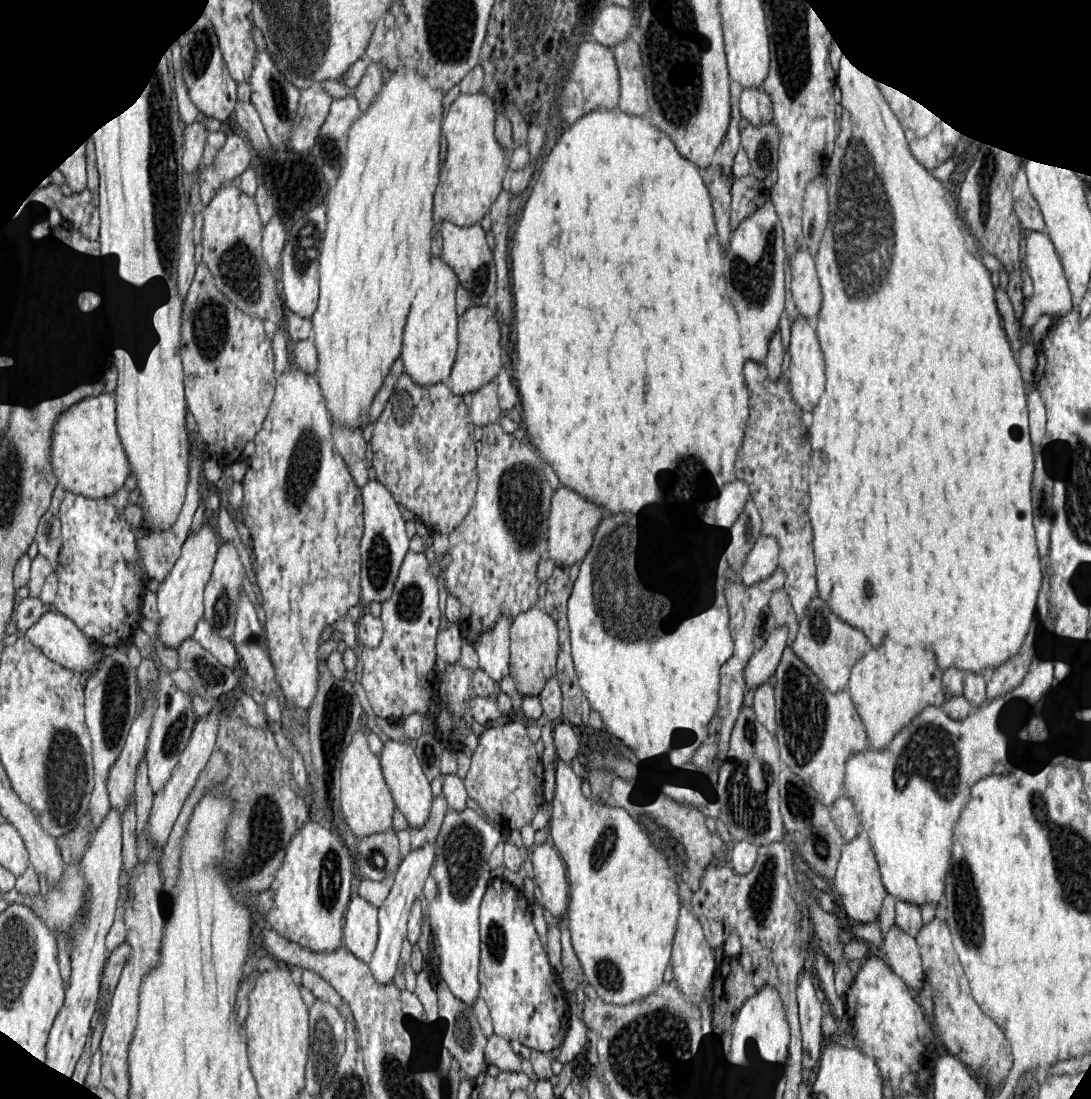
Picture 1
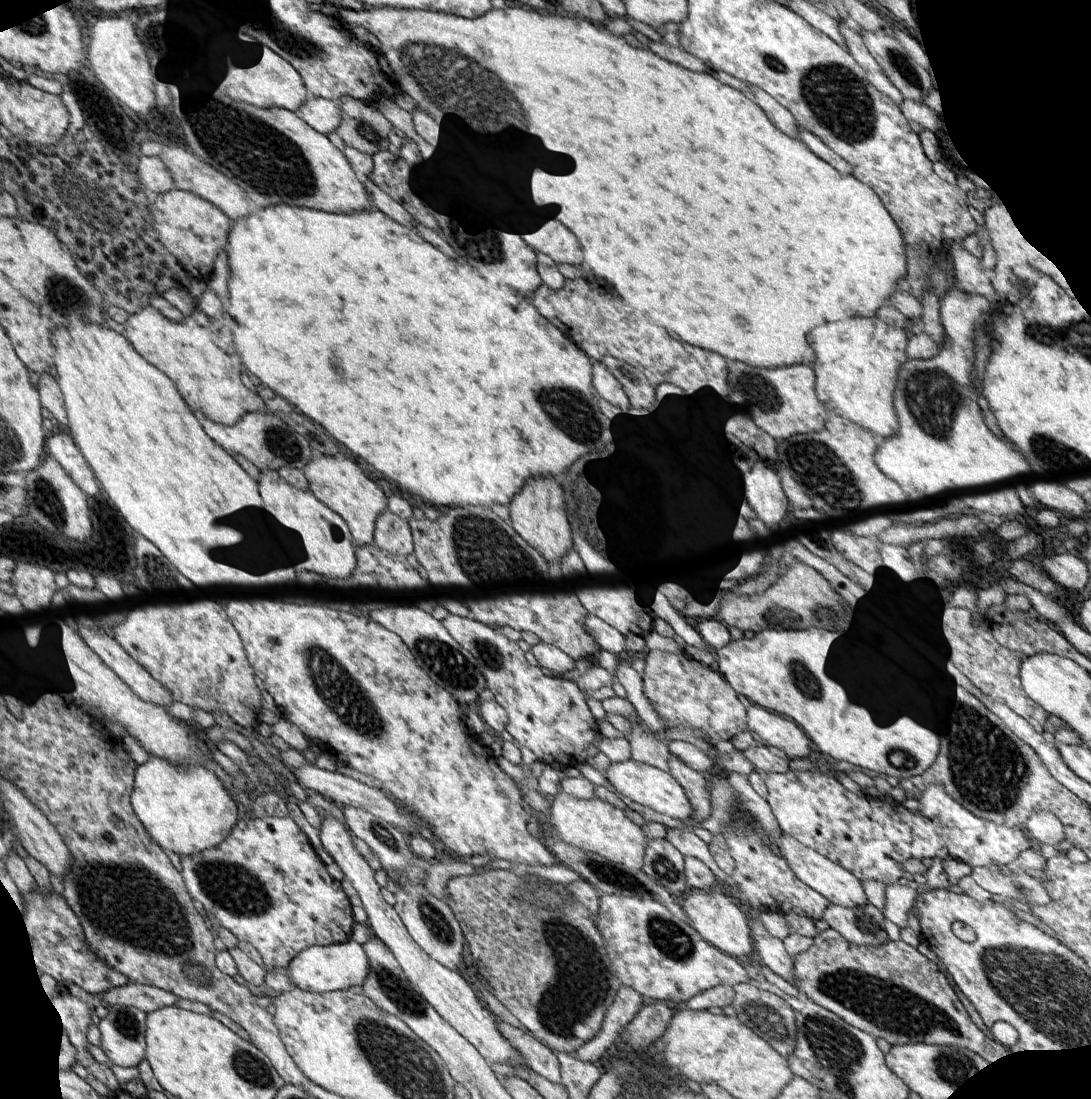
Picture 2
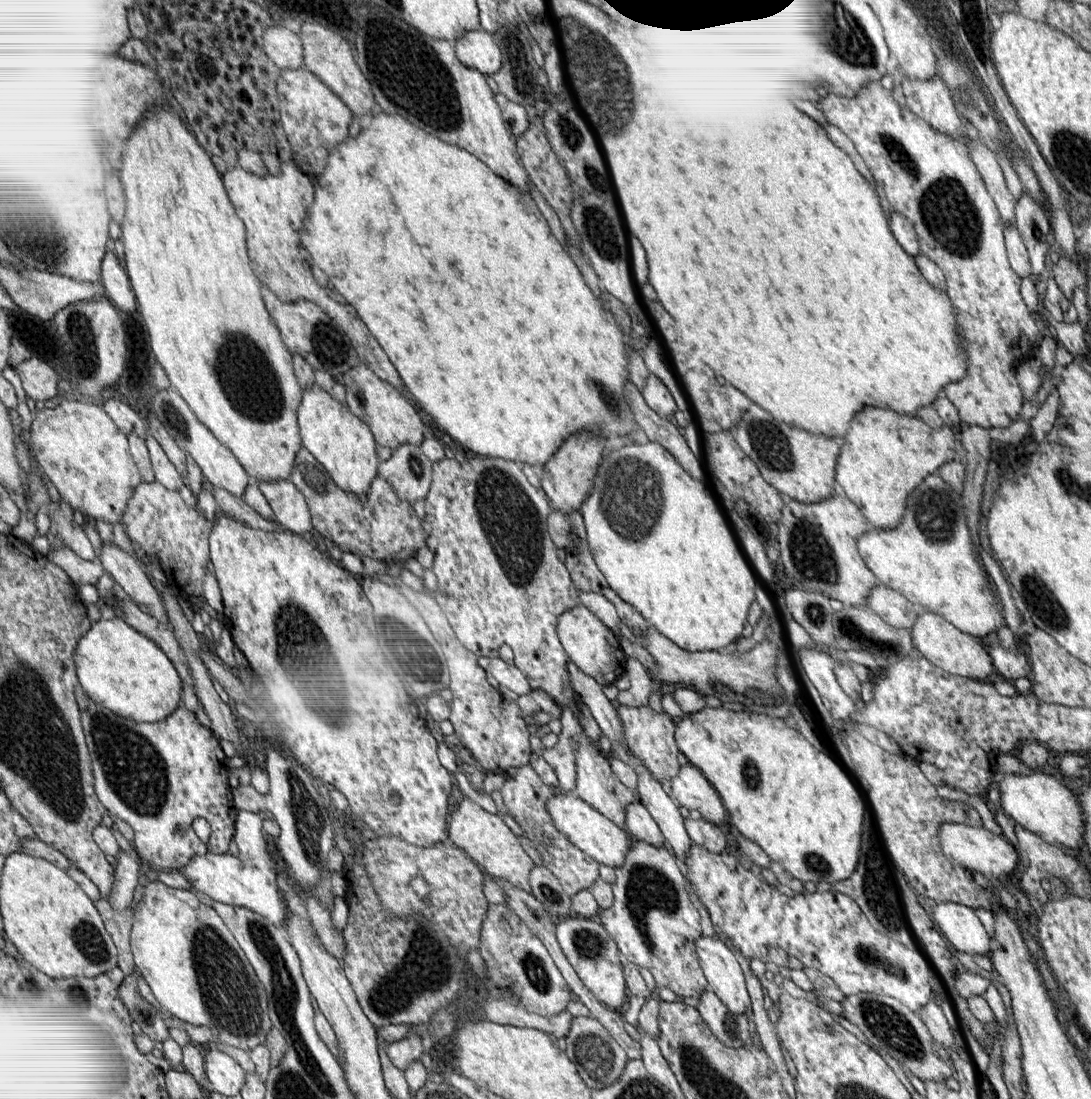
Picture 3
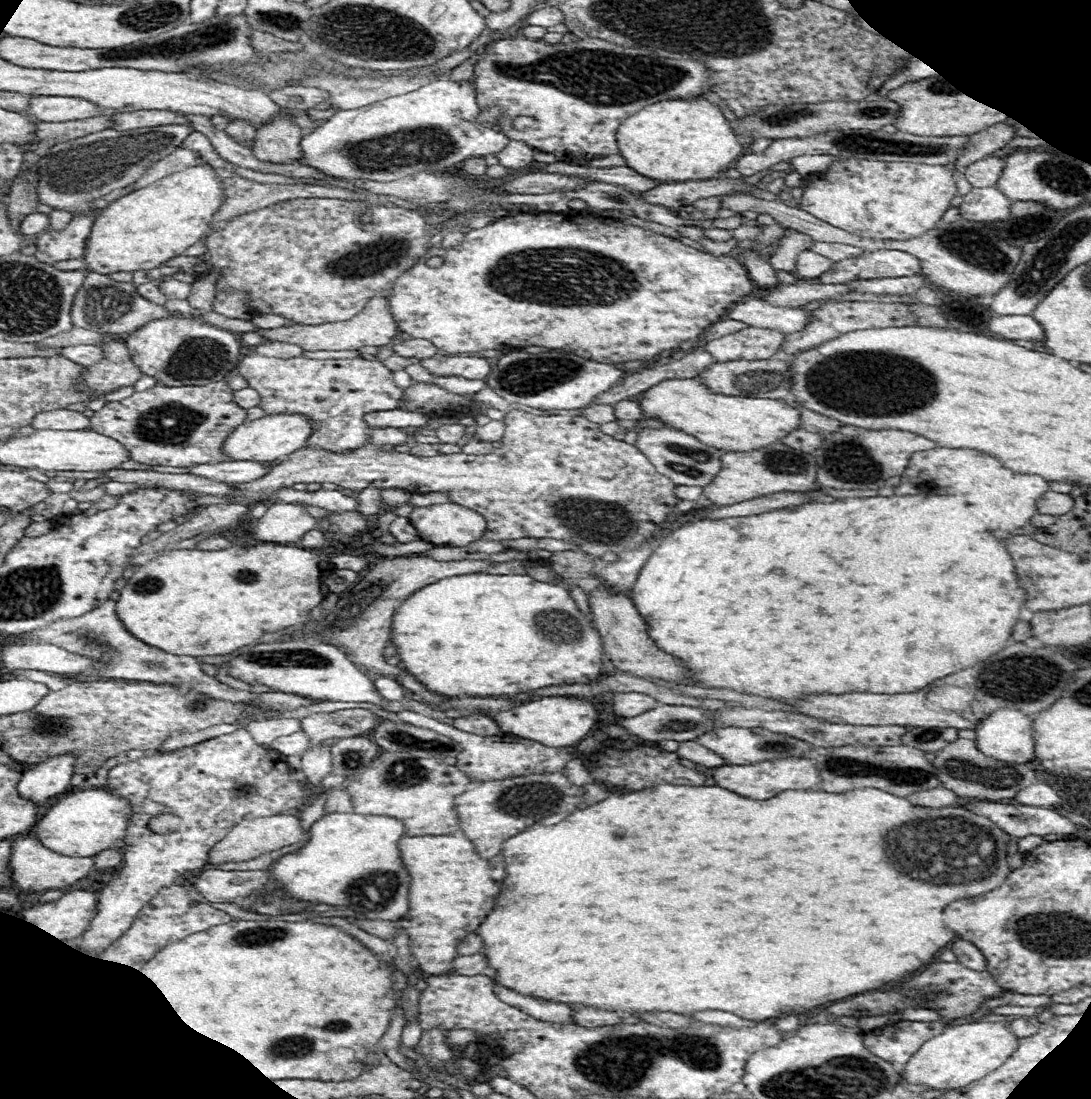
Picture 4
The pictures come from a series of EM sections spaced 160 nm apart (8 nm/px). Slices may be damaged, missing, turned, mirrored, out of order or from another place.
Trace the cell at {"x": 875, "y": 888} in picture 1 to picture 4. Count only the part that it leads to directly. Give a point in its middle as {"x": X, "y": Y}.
{"x": 255, "y": 837}

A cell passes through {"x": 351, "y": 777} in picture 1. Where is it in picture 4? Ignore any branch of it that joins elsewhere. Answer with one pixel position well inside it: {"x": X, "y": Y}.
{"x": 373, "y": 325}

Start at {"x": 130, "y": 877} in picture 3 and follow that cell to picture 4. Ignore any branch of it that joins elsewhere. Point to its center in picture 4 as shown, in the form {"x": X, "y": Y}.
{"x": 494, "y": 0}

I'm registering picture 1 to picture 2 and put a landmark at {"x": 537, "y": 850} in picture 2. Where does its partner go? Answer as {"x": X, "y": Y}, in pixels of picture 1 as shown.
{"x": 299, "y": 742}

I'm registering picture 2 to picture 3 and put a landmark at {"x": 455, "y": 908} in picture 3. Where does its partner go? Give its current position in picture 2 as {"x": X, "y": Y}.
{"x": 571, "y": 913}

